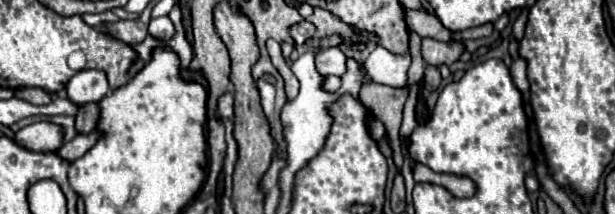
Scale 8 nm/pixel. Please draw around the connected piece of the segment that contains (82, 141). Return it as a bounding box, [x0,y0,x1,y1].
[56,132,98,162]

